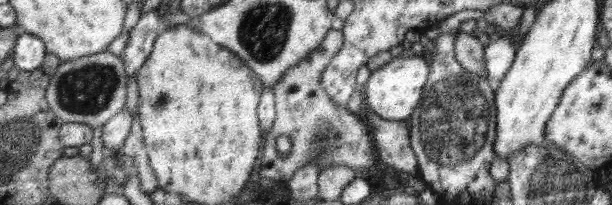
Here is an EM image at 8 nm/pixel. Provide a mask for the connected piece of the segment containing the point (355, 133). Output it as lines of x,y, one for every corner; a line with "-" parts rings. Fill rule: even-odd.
342,30
329,31
323,43
320,43
320,48
307,59
303,59
299,65
285,71
285,75
273,87
276,116
270,128
271,132
267,135
267,142
264,143
260,178
286,183
296,170
310,162
318,162
320,172
328,166
345,165
359,171
374,171
377,176
382,174
382,166
376,165
372,129
362,121
362,115
356,117
348,113
348,107
339,107
333,103
322,86
323,71
343,48
344,41
346,37
-
280,135
288,135
292,141
292,150
286,158
282,158
276,150
276,139

